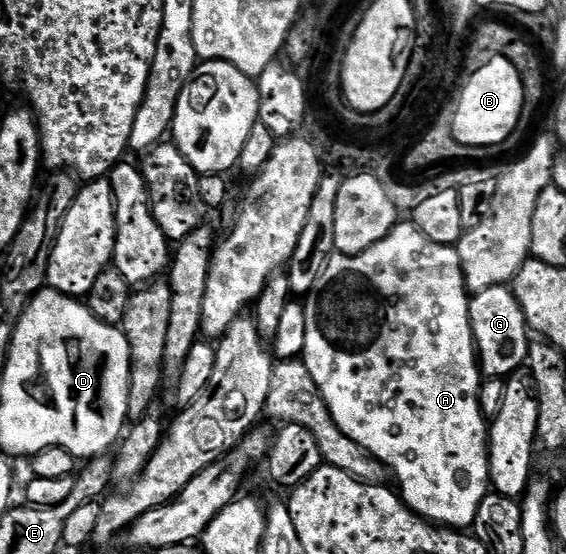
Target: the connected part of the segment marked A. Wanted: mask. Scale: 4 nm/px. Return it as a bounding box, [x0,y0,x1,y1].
[301,224,491,528]

